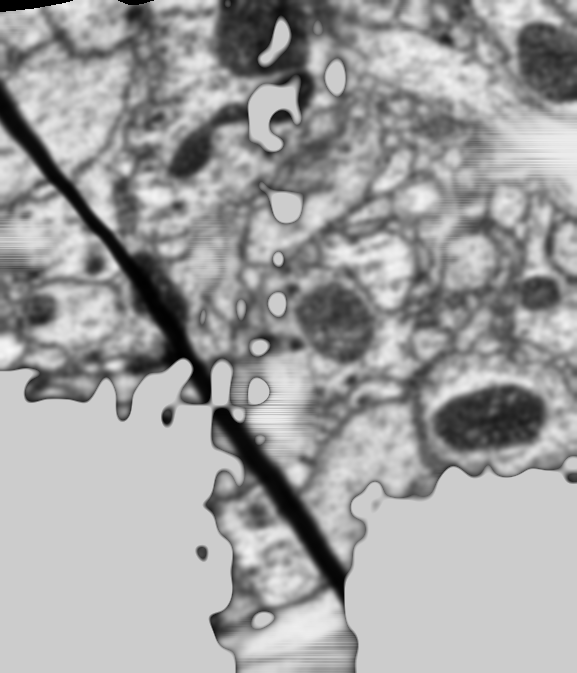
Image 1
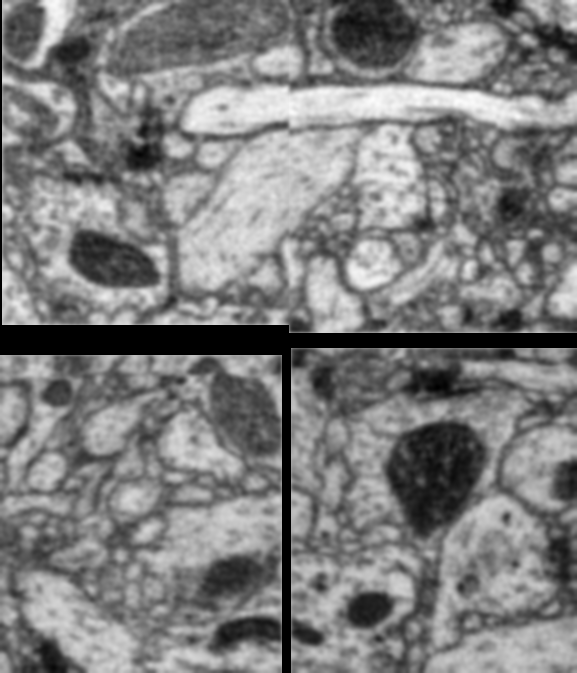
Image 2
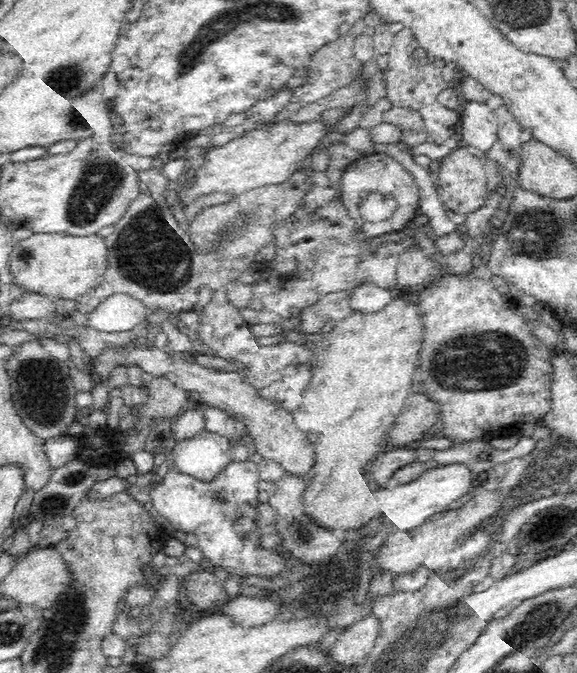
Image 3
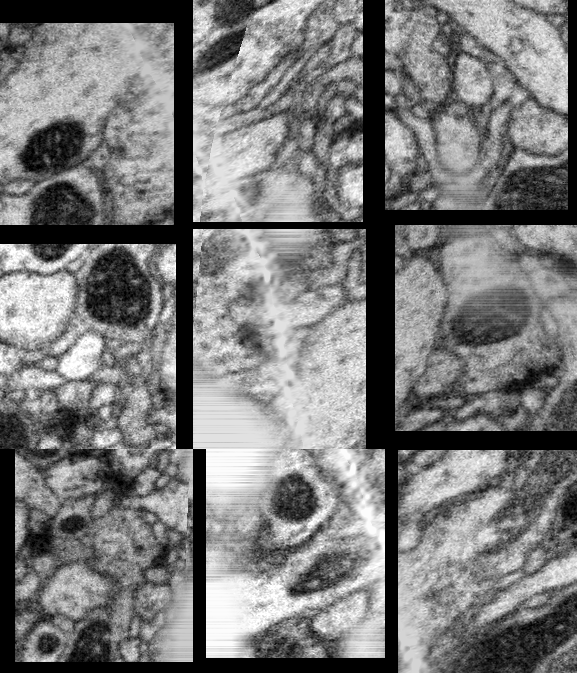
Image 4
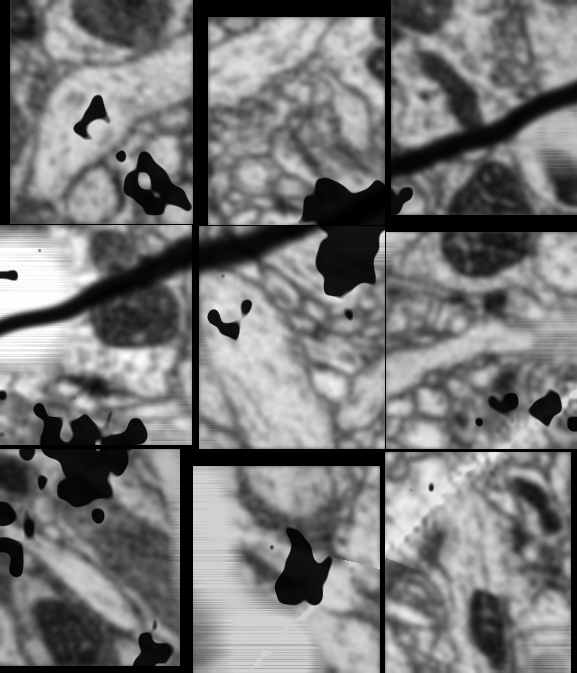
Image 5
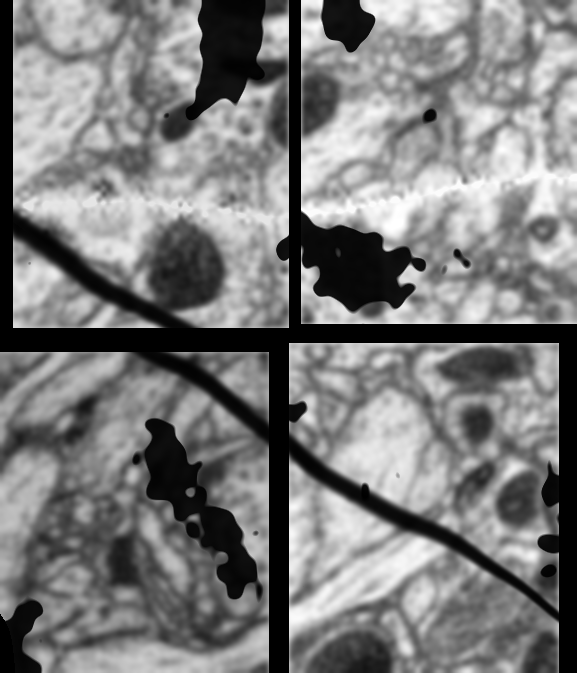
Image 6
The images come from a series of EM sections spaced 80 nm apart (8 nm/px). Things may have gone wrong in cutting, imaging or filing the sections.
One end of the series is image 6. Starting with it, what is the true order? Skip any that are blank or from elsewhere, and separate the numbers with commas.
6, 2, 1, 5, 3, 4

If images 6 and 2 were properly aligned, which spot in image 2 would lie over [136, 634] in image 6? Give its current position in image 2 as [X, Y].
[515, 140]

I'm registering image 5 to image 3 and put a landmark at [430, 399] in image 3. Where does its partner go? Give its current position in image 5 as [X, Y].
[178, 354]

